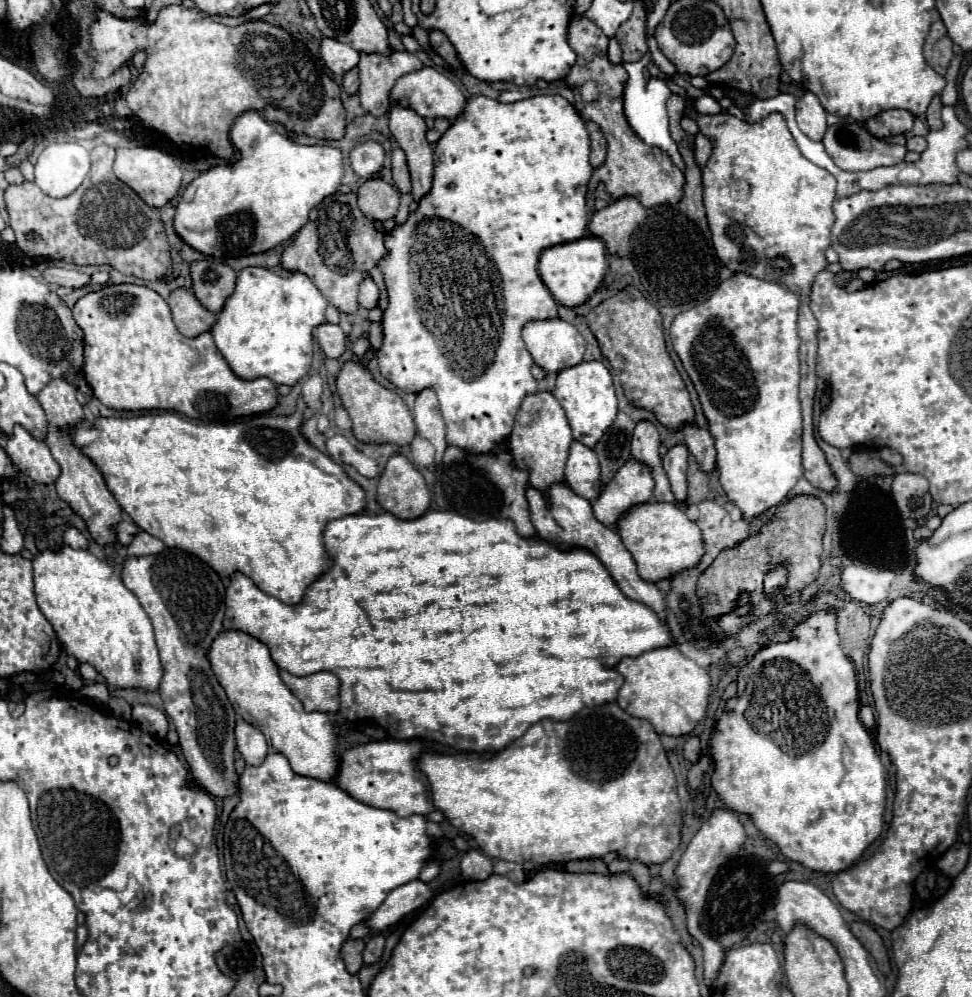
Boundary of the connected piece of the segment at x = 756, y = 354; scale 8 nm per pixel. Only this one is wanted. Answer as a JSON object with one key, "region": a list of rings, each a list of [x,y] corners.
{"region":[[[733,274],[729,280],[725,280],[723,284],[719,284],[719,288],[713,292],[713,296],[709,300],[705,300],[703,304],[679,314],[673,324],[671,324],[671,340],[673,340],[673,350],[677,352],[677,356],[681,358],[683,368],[687,370],[705,418],[709,422],[709,432],[715,440],[715,450],[717,450],[717,474],[719,474],[719,482],[725,490],[725,494],[729,496],[729,500],[741,508],[743,518],[751,520],[757,514],[765,512],[767,508],[781,504],[783,500],[787,500],[791,488],[795,486],[795,482],[803,476],[802,464],[802,414],[801,404],[797,398],[799,392],[799,336],[797,336],[797,308],[799,308],[799,298],[797,294],[791,294],[791,290],[783,290],[783,286],[775,284],[775,282],[763,282],[759,278],[751,278],[747,274]]]}

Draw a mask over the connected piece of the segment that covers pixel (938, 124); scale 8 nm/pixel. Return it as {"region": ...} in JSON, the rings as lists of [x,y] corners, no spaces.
{"region":[[[936,95],[926,111],[927,122],[931,130],[939,130],[939,128],[942,128],[942,106],[940,95]]]}

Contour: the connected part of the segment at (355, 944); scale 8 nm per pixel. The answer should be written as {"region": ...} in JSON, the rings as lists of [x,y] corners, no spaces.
{"region":[[[347,940],[341,946],[341,960],[345,962],[345,968],[349,974],[357,974],[359,968],[363,966],[363,958],[361,958],[363,948],[365,948],[363,940]]]}

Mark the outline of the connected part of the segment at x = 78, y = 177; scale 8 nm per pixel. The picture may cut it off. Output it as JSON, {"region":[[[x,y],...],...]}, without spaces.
{"region":[[[77,142],[47,146],[35,164],[35,184],[49,198],[65,198],[89,172],[89,152]]]}

